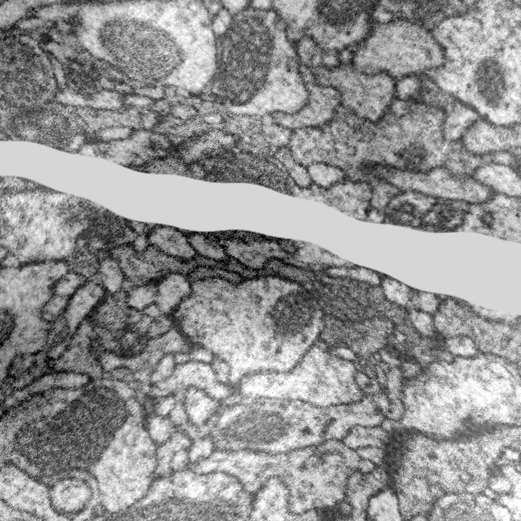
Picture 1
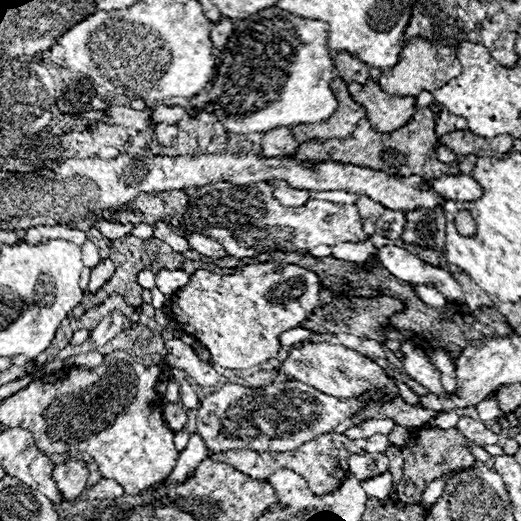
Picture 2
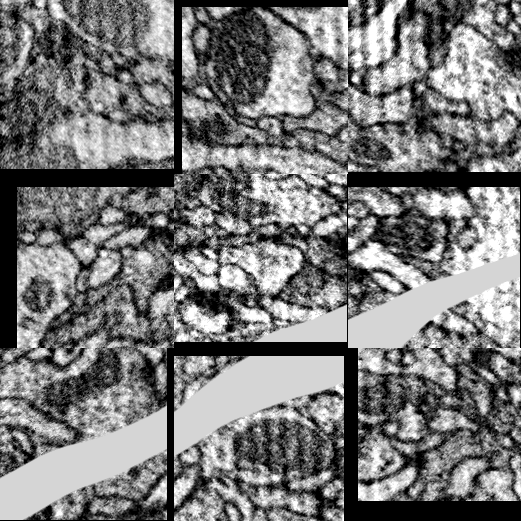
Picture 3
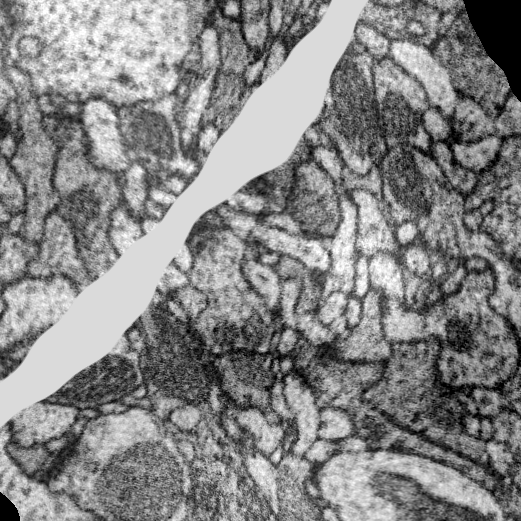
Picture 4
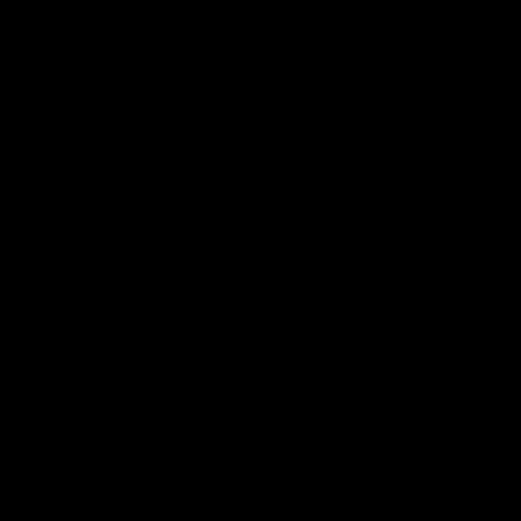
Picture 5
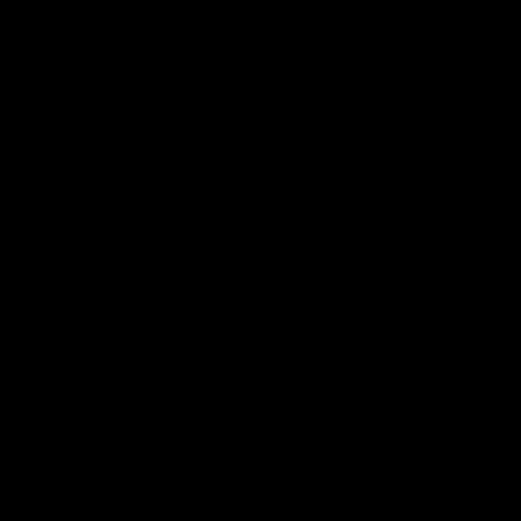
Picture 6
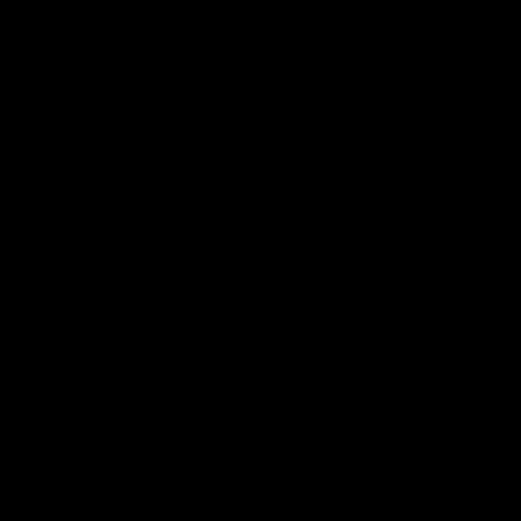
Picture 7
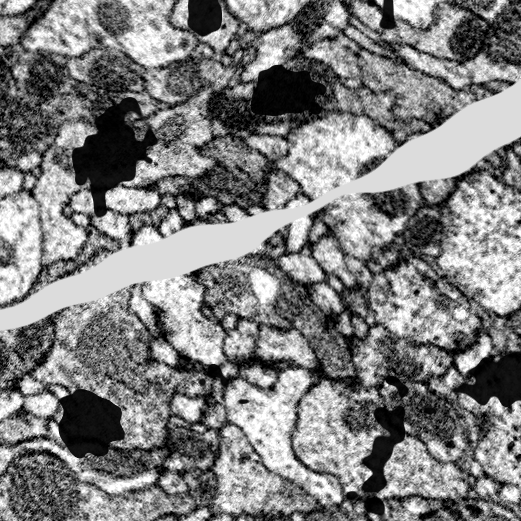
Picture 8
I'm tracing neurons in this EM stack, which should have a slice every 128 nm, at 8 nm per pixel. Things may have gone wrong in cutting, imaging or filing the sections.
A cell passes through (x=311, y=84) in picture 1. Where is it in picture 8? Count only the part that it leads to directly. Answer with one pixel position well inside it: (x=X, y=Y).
(x=342, y=56)

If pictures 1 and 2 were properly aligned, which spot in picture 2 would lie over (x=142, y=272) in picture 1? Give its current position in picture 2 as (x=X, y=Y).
(x=138, y=259)

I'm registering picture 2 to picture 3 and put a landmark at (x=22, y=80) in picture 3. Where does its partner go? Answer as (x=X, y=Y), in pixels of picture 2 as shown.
(x=37, y=129)

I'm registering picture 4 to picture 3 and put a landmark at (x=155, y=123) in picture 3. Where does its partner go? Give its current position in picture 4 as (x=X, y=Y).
(x=215, y=407)

